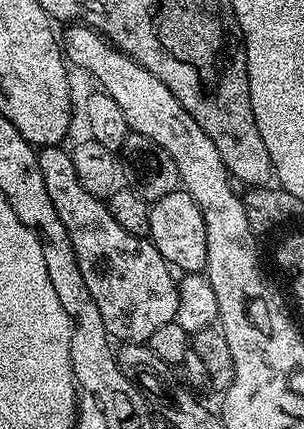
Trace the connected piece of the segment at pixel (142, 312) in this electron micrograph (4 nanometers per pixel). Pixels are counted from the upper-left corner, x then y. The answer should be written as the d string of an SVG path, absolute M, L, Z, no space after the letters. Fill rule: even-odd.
M67 147L40 148L36 157L38 170L42 170L42 182L46 182L46 194L50 194L50 203L54 205L54 210L58 210L58 218L62 218L66 234L70 234L70 246L74 246L74 258L78 262L78 270L82 270L86 290L90 290L90 298L94 298L98 314L102 314L102 326L106 326L113 341L125 344L145 343L150 334L158 330L158 326L166 326L166 322L176 318L180 285L173 269L164 261L162 254L158 254L151 240L126 234L126 230L122 230L122 226L114 222L107 203L82 187L82 182L78 182L78 174L74 170L72 153Z

